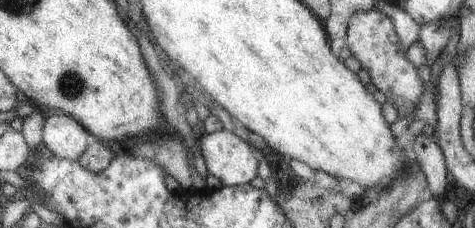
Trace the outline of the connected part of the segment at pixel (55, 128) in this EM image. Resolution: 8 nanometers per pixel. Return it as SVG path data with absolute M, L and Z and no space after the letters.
M61 113L47 118L44 144L52 155L78 161L90 141L89 132L73 116Z

